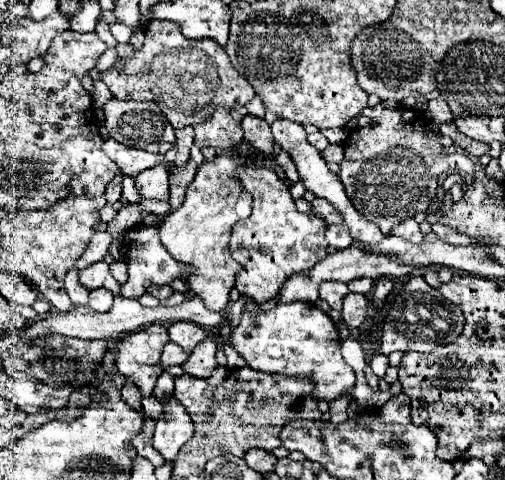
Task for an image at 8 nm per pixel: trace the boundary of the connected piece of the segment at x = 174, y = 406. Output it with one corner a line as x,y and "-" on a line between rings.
174,398
164,400
164,414
156,420
152,446
164,456
166,462
174,462
180,448
192,438
194,426
180,402

